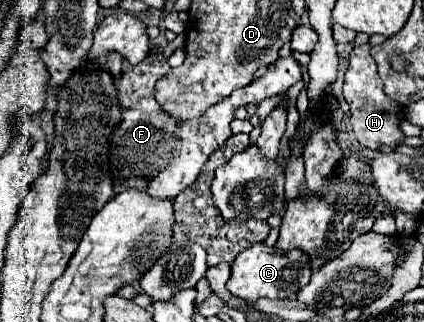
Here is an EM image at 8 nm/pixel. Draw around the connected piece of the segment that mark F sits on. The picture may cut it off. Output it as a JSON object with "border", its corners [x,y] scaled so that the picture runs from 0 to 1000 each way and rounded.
{"border":[[[656,180],[627,230],[604,242],[594,261],[552,280],[519,323],[491,335],[481,360],[467,360],[462,373],[415,373],[396,360],[396,348],[377,342],[377,323],[368,323],[368,304],[358,298],[363,267],[382,242],[382,224],[392,224],[392,211],[396,186],[335,186],[330,199],[321,199],[321,211],[302,211],[302,199],[288,199],[278,298],[297,348],[259,447],[259,509],[264,540],[274,547],[269,578],[283,571],[344,584],[354,609],[368,615],[420,609],[439,578],[462,565],[472,522],[486,509],[491,484],[547,422],[538,391],[542,373],[552,373],[552,348],[561,335],[585,329],[590,317],[613,317],[623,304],[651,298],[656,286],[670,286],[689,261],[712,248],[708,199],[693,180]]]}

